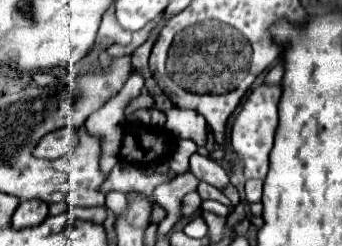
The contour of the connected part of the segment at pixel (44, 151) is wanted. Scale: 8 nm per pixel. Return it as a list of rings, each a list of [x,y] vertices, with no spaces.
[[[63,127],[63,129],[47,133],[33,149],[33,155],[39,159],[59,159],[67,155],[77,145],[77,141],[79,141],[77,129]]]

